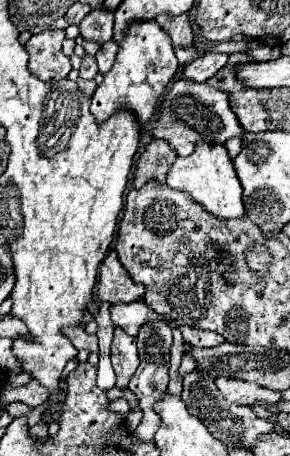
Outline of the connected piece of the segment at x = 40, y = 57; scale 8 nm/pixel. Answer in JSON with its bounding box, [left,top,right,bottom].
[28,30,72,82]

